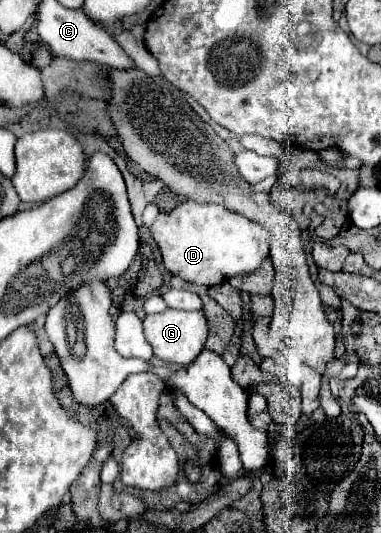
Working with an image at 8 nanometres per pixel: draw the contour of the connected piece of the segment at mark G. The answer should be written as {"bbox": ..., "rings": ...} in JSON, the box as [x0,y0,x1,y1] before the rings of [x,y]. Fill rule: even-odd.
{"bbox":[143,309,207,365],"rings":[[[165,309],[157,315],[147,315],[143,321],[145,337],[149,345],[153,347],[155,357],[175,363],[175,365],[189,365],[205,347],[207,339],[207,319],[203,311],[177,311],[177,309]]]}

